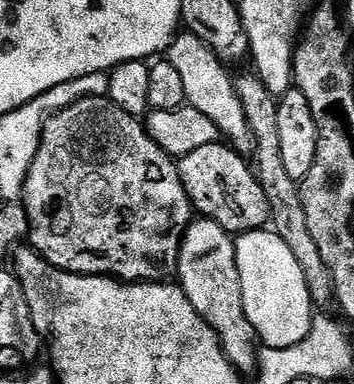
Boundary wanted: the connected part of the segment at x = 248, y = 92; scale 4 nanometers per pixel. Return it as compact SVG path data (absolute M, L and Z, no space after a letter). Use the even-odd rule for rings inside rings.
M248 72L240 79L236 79L237 95L243 104L243 110L247 112L247 122L253 133L252 159L255 161L255 173L261 182L263 192L267 192L269 204L269 216L273 233L295 252L295 260L299 260L299 268L303 268L303 276L307 280L307 292L311 296L314 307L334 305L333 281L331 280L331 268L323 260L319 253L319 244L311 237L311 228L307 228L307 212L303 212L303 200L301 199L301 187L283 165L283 156L279 141L279 108L278 99L263 84L256 73Z

